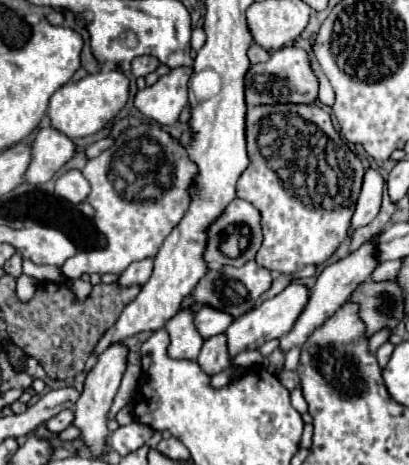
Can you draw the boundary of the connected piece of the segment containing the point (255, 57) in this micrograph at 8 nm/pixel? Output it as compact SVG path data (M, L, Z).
M252 43L252 47L248 49L248 59L250 59L250 63L262 63L262 61L266 61L270 57L270 53L266 51L266 49L262 49L260 45L256 45L256 43Z

